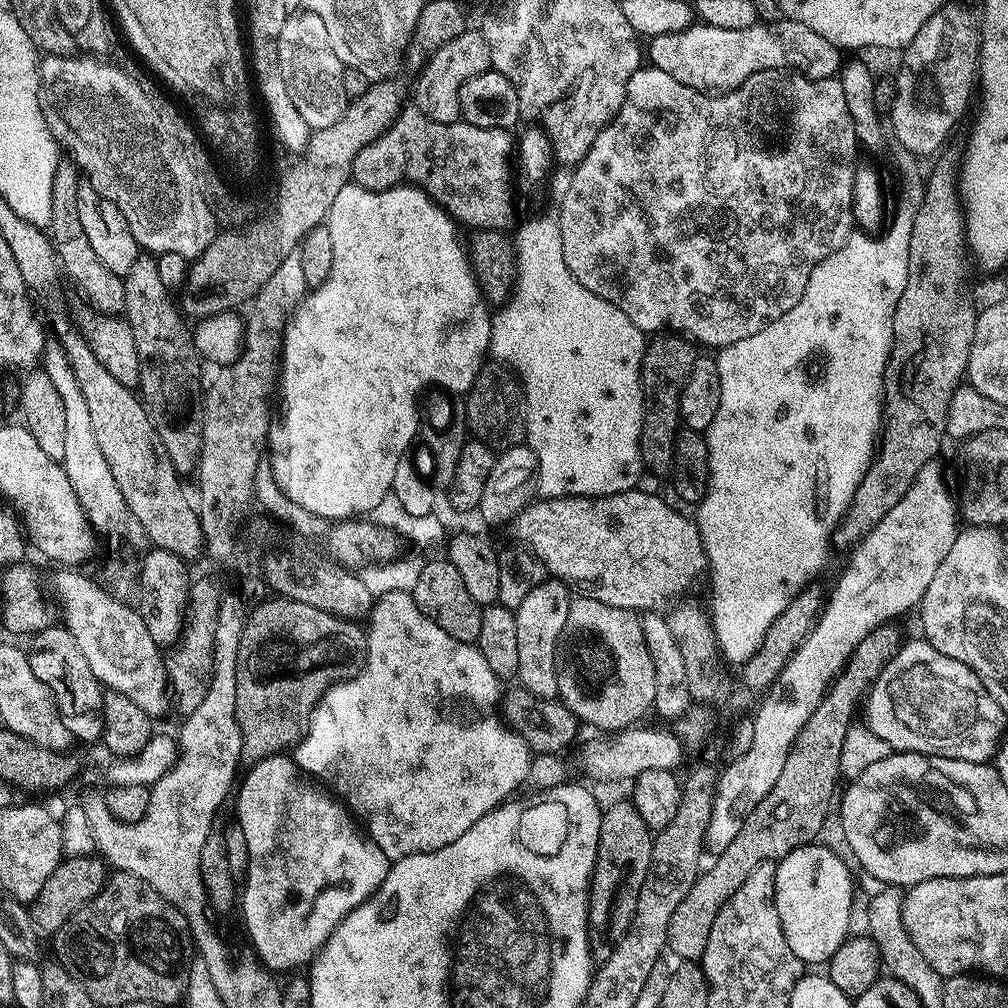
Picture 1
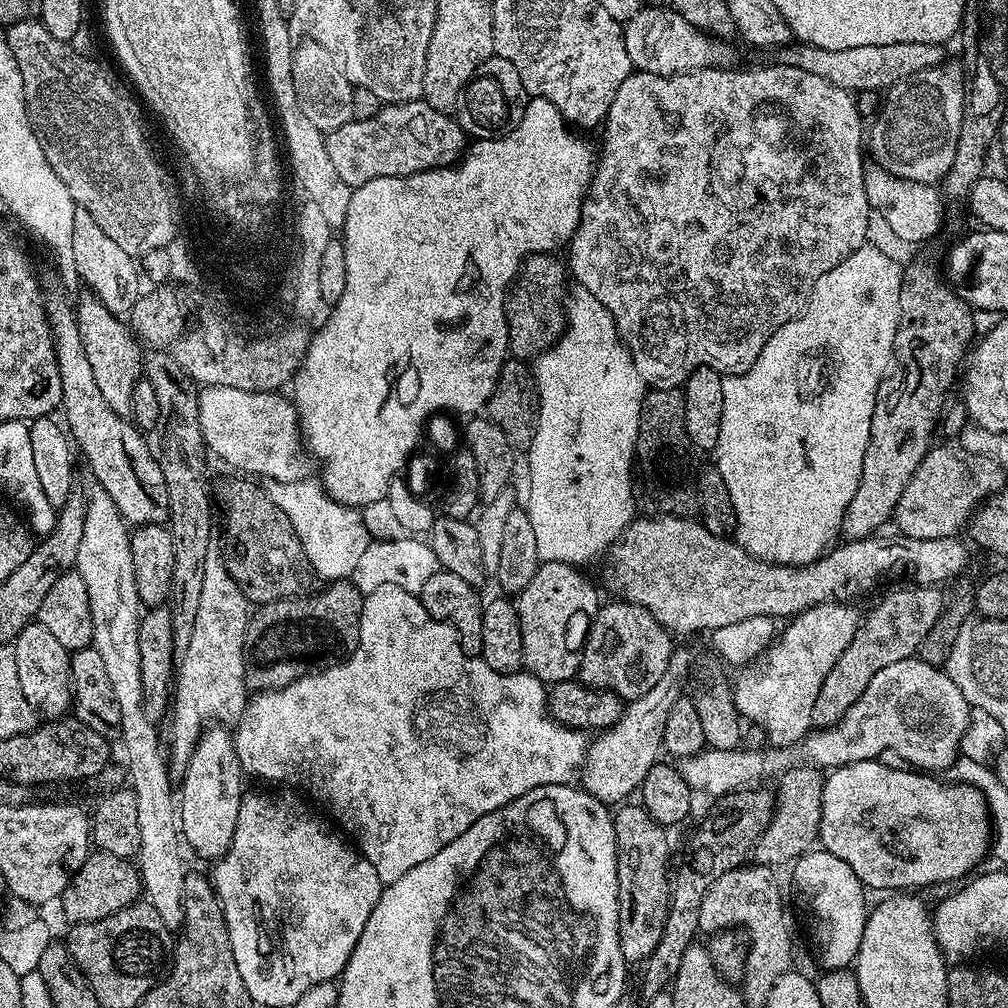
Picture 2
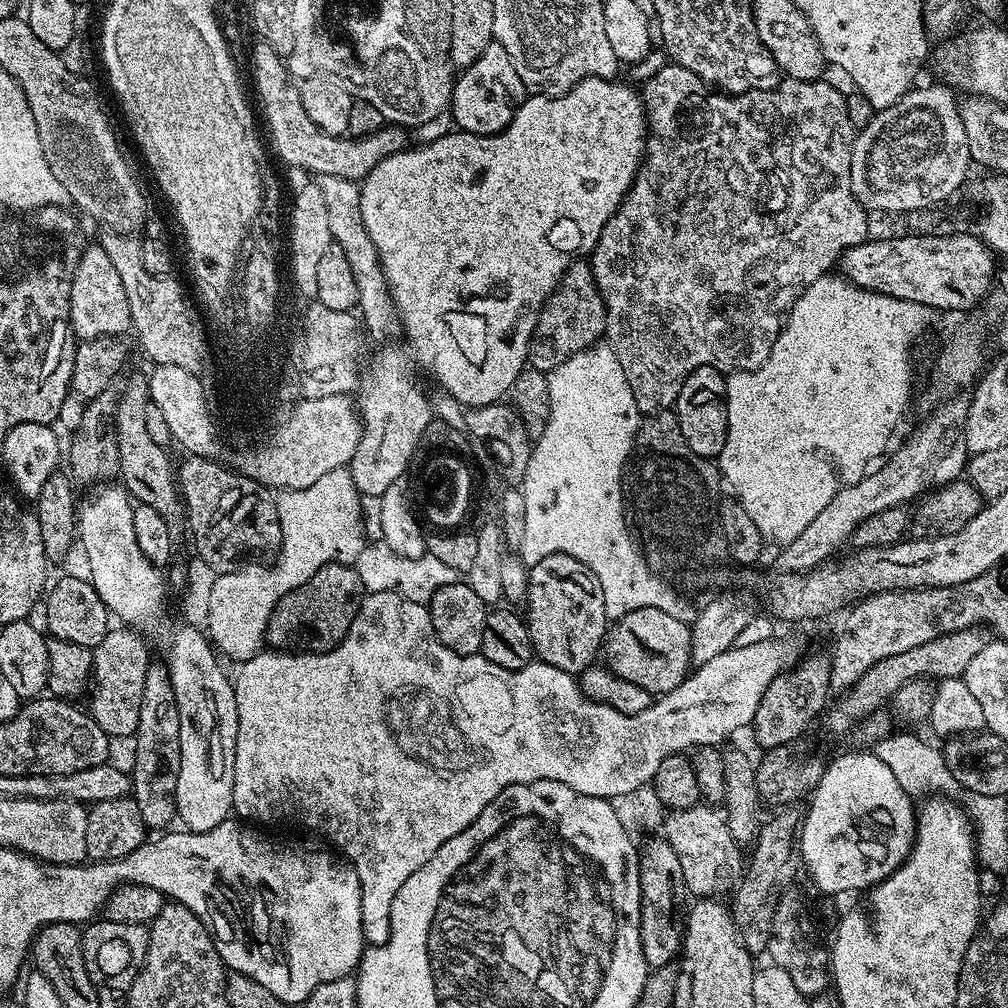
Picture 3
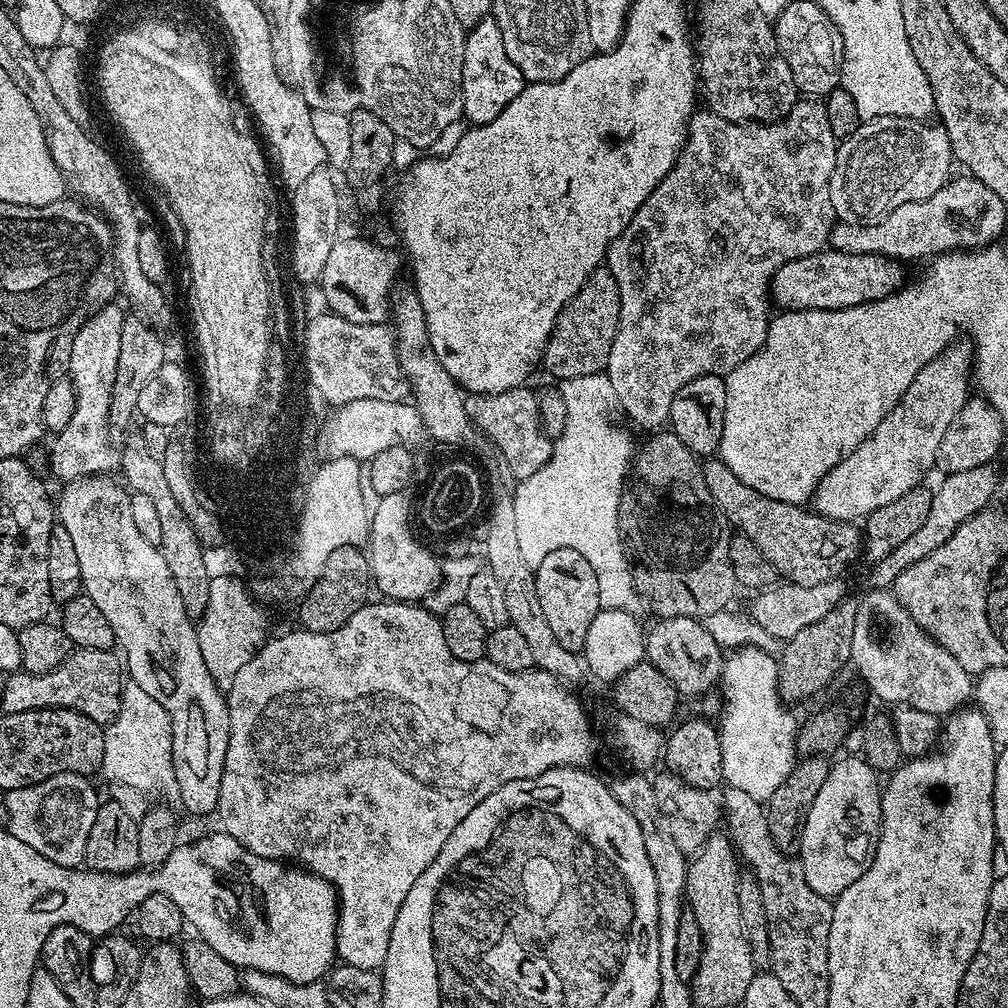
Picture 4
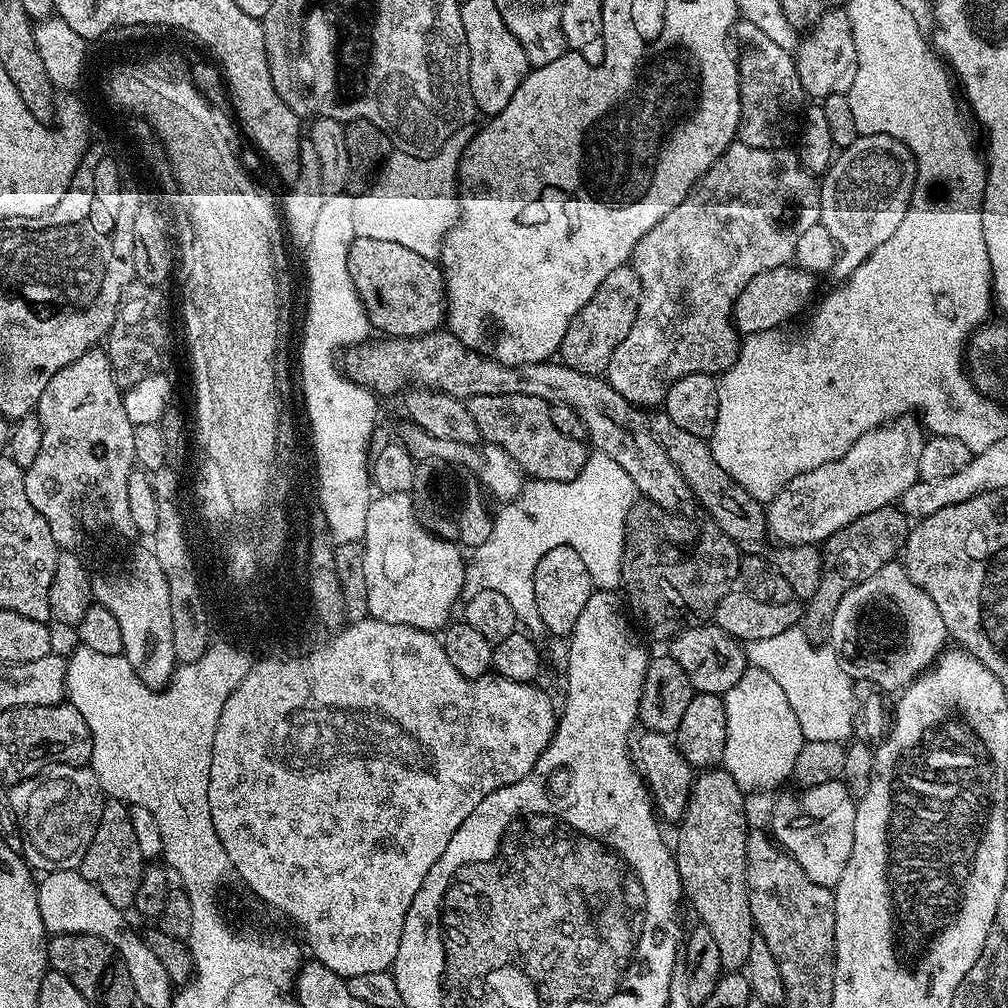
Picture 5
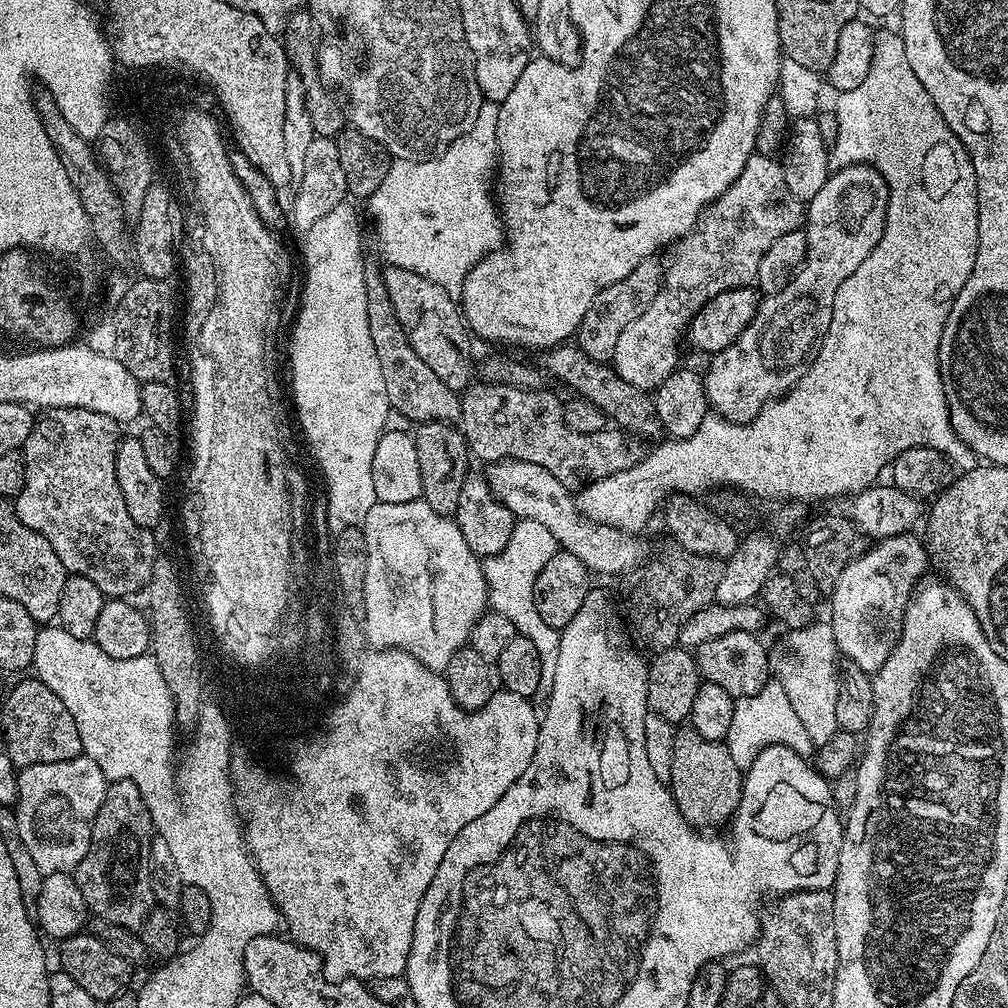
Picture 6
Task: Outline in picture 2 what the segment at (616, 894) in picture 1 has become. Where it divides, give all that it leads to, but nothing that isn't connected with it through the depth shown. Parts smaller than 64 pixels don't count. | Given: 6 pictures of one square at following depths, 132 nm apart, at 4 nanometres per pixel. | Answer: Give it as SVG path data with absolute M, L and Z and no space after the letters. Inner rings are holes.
M639 802L617 807L612 821L618 862L618 938L629 965L640 966L662 942L663 927L670 907L670 868L665 825L654 822Z

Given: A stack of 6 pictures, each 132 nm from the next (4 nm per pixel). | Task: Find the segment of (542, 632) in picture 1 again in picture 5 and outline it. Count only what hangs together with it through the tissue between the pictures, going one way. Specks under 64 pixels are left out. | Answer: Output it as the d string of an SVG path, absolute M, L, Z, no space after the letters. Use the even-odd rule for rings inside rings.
M551 548L538 562L534 570L534 612L544 623L548 632L556 636L571 637L574 626L582 614L586 602L590 602L594 591L594 577L588 569L588 561L583 560L578 550L573 548Z

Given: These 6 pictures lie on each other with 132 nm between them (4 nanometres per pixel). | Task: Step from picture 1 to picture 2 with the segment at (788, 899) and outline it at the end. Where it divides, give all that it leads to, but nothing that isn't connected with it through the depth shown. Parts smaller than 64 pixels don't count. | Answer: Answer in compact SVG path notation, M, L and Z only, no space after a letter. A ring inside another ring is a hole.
M823 850L805 852L799 860L795 861L792 870L792 884L796 887L796 896L804 903L805 910L812 915L812 924L820 935L821 965L819 967L824 970L849 967L855 961L858 950L862 946L862 930L866 930L870 911L870 903L868 904L867 898L864 897L866 895L864 884L858 878L858 874L854 874L854 870L850 870L846 862L842 862L842 858Z

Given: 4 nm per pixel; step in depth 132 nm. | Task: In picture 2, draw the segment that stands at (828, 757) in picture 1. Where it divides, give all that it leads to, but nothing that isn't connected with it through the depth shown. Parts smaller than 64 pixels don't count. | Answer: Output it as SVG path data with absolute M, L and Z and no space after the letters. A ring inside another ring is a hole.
M936 586L911 587L890 593L873 606L869 616L861 619L850 646L842 650L842 658L834 662L834 670L826 674L826 682L822 682L822 690L818 690L812 711L812 723L816 728L827 728L839 722L850 706L862 698L866 686L870 686L870 678L874 678L878 670L894 666L894 662L913 659L919 653L920 644L943 613L946 596ZM793 766L779 777L780 785L774 788L772 820L756 843L755 863L765 864L771 869L775 869L776 864L791 865L817 843L822 818L824 781L821 769L811 766Z

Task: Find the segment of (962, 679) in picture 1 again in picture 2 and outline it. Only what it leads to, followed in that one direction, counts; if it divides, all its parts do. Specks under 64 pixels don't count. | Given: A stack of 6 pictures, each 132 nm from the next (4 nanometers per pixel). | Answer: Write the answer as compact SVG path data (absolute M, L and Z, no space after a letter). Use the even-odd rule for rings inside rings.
M913 658L894 662L894 666L886 666L870 678L870 686L850 706L850 710L834 725L827 728L816 728L808 733L798 745L798 751L805 765L821 770L841 768L854 762L863 760L875 760L884 750L890 750L892 755L903 761L905 765L916 770L947 770L960 756L960 743L962 734L966 734L966 728L970 719L970 705L968 699L954 686L947 671L943 667L927 664L926 661Z

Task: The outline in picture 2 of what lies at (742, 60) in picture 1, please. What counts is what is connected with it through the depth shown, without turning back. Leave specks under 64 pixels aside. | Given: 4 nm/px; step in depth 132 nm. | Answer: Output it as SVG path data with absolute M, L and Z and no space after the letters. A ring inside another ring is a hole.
M641 7L634 18L623 25L626 54L637 72L649 72L659 76L676 76L680 72L693 72L699 68L723 68L729 63L728 48L721 39L695 28L686 22L680 12L671 7ZM789 42L779 49L778 60L786 66L806 70L806 74L818 74L818 78L826 78L826 82L834 82L834 86L857 94L864 90L880 92L893 88L898 82L918 74L922 69L941 63L945 59L944 50L941 45L926 42L894 42L854 46L846 50L822 50L822 46Z

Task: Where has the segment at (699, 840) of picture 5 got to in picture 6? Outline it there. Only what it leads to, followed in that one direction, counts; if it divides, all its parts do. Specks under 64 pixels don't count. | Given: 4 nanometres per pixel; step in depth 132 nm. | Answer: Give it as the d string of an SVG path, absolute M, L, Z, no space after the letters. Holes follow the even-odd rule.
M690 726L676 729L674 738L674 763L670 765L667 783L672 797L686 823L697 830L716 830L719 824L727 825L738 810L744 789L744 772L730 758L727 743L702 738Z

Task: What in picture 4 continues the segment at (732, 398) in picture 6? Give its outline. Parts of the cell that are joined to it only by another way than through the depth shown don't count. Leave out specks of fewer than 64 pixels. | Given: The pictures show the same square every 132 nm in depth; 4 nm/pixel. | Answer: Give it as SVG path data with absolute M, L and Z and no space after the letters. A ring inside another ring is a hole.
M878 116L875 120L863 121L854 134L839 141L834 174L830 178L830 202L839 223L873 224L898 210L898 206L906 206L906 202L930 198L930 194L948 183L954 169L950 138L939 123L928 123L932 122L915 116Z

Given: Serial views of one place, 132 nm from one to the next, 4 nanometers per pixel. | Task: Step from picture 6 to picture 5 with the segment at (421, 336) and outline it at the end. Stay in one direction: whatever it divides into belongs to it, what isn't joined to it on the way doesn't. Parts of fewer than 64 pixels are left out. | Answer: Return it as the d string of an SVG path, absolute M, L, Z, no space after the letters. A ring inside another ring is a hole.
M356 237L350 246L348 255L350 278L354 282L354 290L358 290L358 298L368 315L368 323L377 333L385 337L425 336L437 331L446 320L446 285L444 270L436 260L422 258L422 254L414 254L414 250L399 245L398 242L382 242L378 238Z

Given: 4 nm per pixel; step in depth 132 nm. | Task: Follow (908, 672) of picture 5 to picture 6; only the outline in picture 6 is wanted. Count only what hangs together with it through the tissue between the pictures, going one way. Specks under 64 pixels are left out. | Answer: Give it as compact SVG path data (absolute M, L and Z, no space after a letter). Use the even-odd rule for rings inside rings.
M915 531L903 532L894 534L894 538L875 541L857 560L844 567L834 590L830 593L832 600L830 623L834 632L836 651L847 663L858 666L866 673L875 674L900 643L904 614L918 585L925 579L924 571L930 568L930 557L925 541L921 537L919 540L916 535Z

